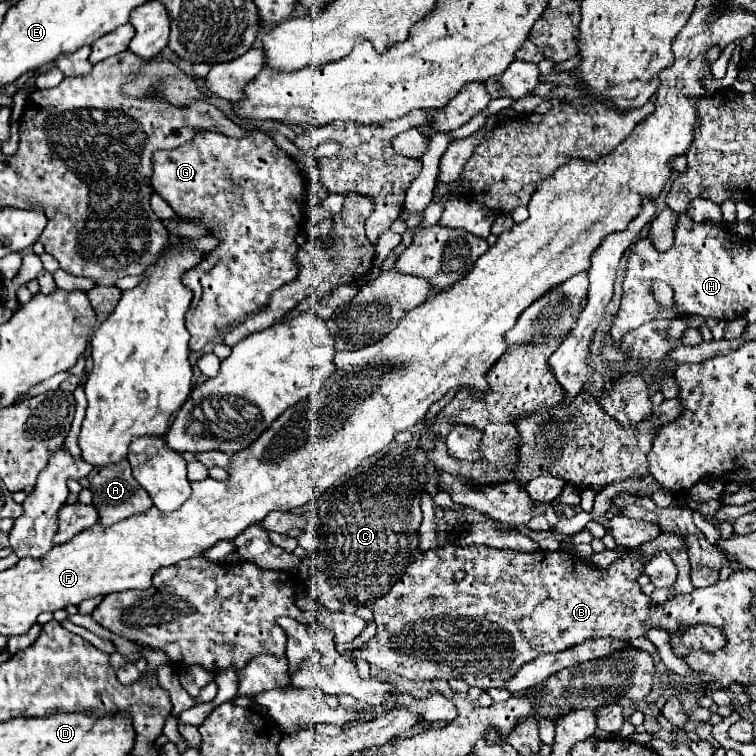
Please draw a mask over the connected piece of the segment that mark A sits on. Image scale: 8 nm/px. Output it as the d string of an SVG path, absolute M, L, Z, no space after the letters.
M122 459L116 465L106 465L100 469L94 467L88 475L88 481L90 481L90 489L94 491L94 507L102 513L102 517L100 517L102 525L114 525L130 515L144 513L144 511L148 511L148 507L152 507L150 495L132 477L132 469L130 469L130 463L126 459Z

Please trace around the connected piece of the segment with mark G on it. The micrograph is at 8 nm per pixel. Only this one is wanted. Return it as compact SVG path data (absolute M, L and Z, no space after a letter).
M198 131L188 143L176 149L158 149L152 157L150 183L154 193L168 201L178 217L212 227L212 235L220 239L220 247L208 253L200 265L182 277L182 283L194 293L186 313L190 349L200 351L218 333L226 331L230 323L240 323L244 317L262 311L270 295L298 275L298 265L294 261L298 245L294 243L294 237L306 223L306 209L312 205L312 197L308 195L300 167L260 131L250 131L242 139L232 139L218 131Z

